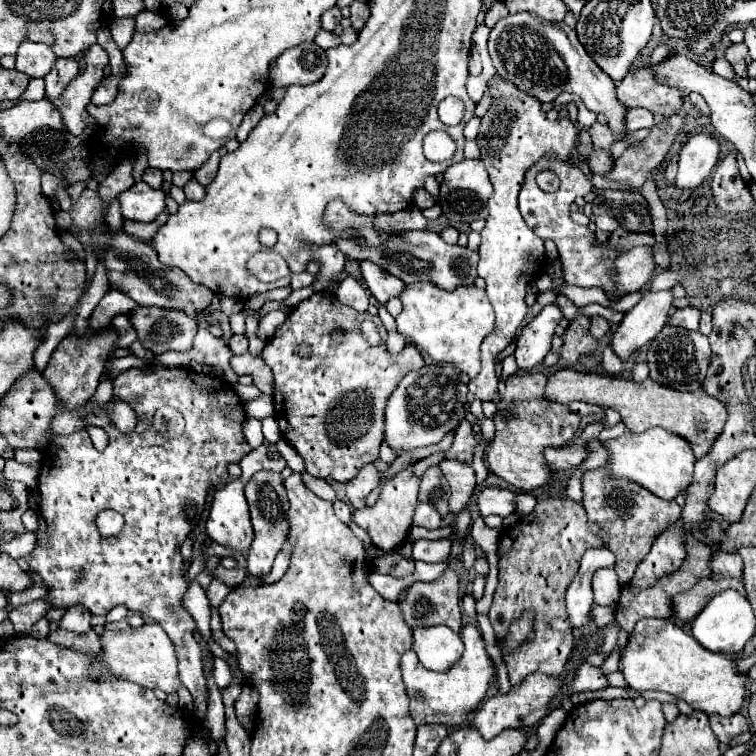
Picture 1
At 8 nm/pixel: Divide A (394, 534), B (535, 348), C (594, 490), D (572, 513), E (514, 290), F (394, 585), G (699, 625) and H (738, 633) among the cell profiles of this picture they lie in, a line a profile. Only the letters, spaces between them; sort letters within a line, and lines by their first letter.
A
B
C
D
E
F
G H

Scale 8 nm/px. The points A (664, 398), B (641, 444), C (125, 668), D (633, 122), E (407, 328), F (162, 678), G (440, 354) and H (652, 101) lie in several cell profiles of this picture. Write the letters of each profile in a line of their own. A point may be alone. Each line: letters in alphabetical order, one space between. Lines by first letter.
A
B
C F
D
E G
H

